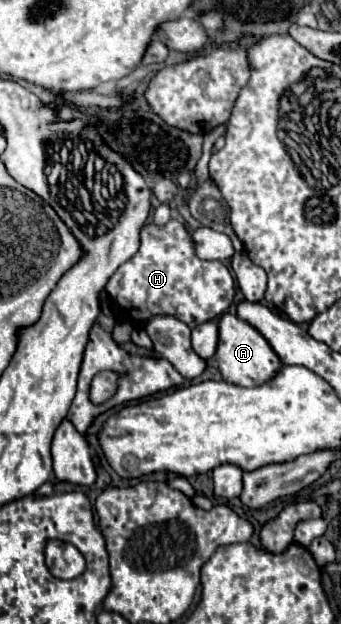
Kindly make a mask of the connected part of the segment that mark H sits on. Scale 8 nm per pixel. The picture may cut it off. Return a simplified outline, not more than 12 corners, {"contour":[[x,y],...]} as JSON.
{"contour":[[178,220],[146,224],[106,284],[134,326],[172,314],[190,328],[234,302],[218,260]]}

